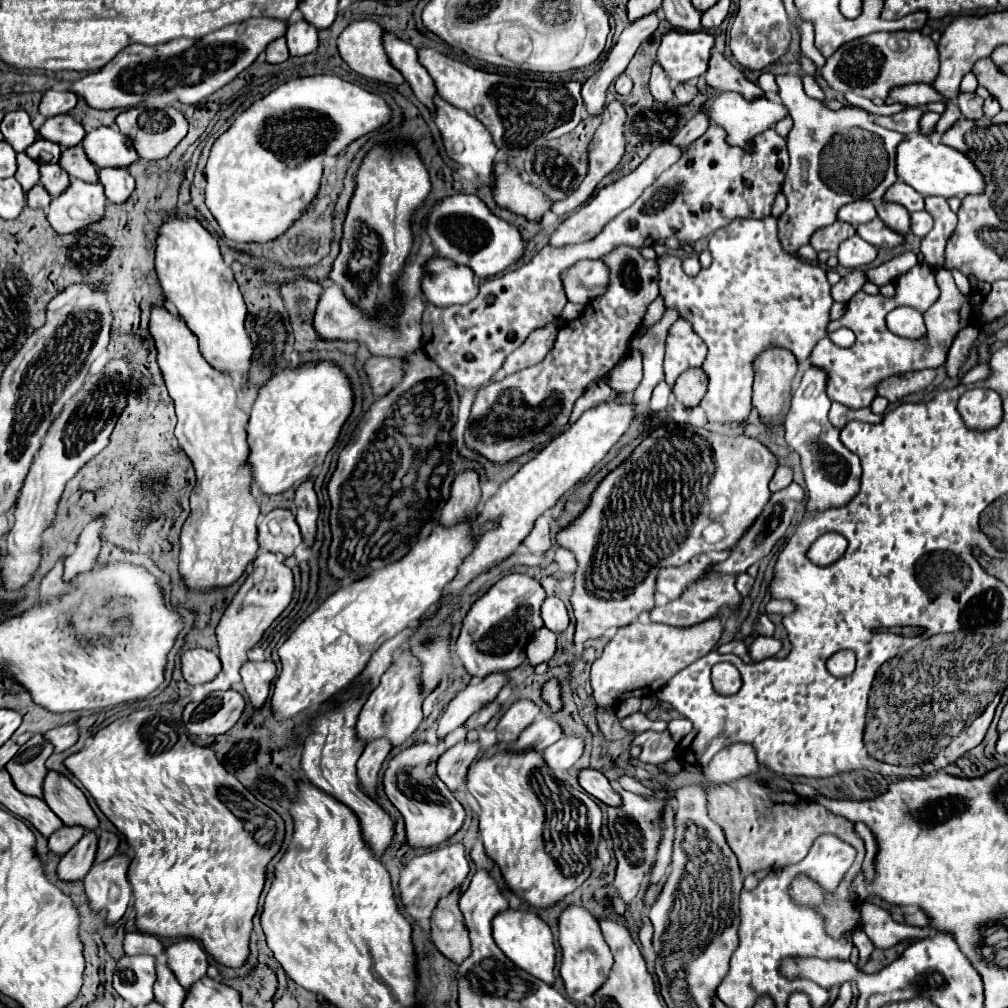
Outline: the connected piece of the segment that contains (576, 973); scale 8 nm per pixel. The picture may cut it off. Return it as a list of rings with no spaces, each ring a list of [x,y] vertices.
[[[568,906],[558,918],[558,942],[562,948],[560,976],[568,990],[566,994],[574,1002],[584,1002],[596,992],[596,988],[600,988],[600,984],[604,984],[612,968],[612,952],[600,936],[598,920],[582,906]]]

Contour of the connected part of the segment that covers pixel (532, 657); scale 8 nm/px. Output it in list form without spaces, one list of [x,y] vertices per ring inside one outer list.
[[[540,628],[528,648],[526,648],[526,654],[528,654],[528,660],[532,666],[538,666],[542,662],[550,662],[552,656],[556,654],[556,634],[554,632],[548,632],[548,628]]]

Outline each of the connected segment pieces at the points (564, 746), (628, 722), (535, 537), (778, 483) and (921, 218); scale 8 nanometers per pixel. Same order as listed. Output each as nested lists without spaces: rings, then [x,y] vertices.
[[[564,736],[548,750],[544,750],[544,760],[552,770],[568,770],[572,768],[584,752],[584,740],[578,736]]]
[[[630,714],[628,718],[622,720],[622,726],[624,726],[628,732],[646,732],[646,730],[656,728],[654,722],[650,722],[644,714]]]
[[[540,516],[540,520],[536,522],[534,530],[528,534],[528,538],[524,540],[524,546],[530,552],[546,552],[552,546],[552,536],[550,536],[550,526],[552,526],[552,518],[550,516]]]
[[[778,466],[776,474],[774,474],[772,482],[770,482],[770,490],[778,492],[778,490],[786,488],[790,482],[792,482],[792,470],[788,466]]]
[[[912,212],[912,232],[918,236],[918,238],[924,238],[934,226],[934,220],[928,212]]]

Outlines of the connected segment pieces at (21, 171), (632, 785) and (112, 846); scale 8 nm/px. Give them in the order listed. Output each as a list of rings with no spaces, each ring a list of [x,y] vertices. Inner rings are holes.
[[[24,152],[18,154],[18,170],[16,170],[16,180],[20,182],[20,186],[24,190],[30,190],[32,186],[36,186],[40,182],[40,172],[38,172],[38,164],[36,160],[30,160],[28,156],[24,156]]]
[[[620,776],[618,778],[618,784],[624,788],[624,790],[630,790],[630,792],[636,792],[636,794],[650,794],[650,788],[646,788],[644,784],[640,784],[636,778],[630,778],[630,776]]]
[[[103,831],[100,836],[98,836],[98,848],[96,848],[96,858],[94,862],[104,862],[108,860],[118,848],[118,836],[109,831]]]

